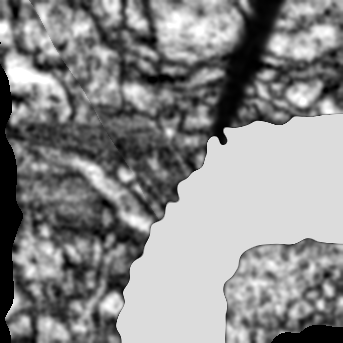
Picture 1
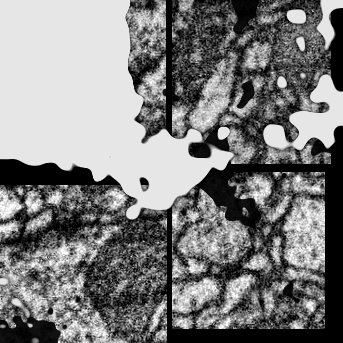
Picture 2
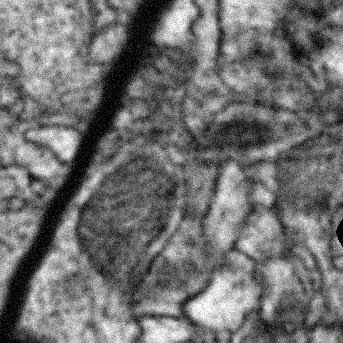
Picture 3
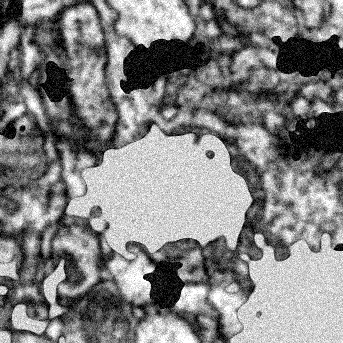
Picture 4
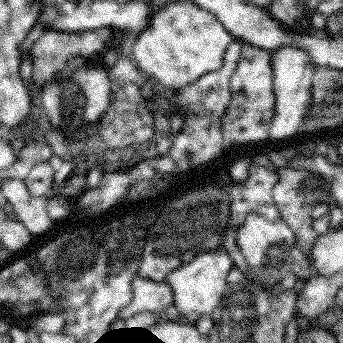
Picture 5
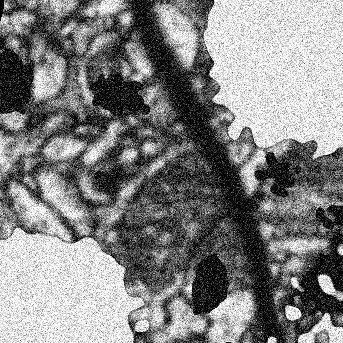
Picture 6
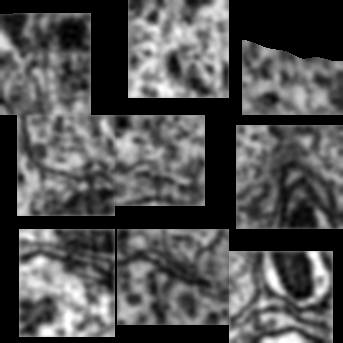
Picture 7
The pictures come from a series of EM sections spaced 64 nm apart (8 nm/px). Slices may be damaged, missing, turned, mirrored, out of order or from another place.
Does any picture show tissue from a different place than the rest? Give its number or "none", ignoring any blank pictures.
7

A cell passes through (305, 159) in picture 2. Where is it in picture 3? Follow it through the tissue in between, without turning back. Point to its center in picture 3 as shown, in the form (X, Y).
(316, 308)

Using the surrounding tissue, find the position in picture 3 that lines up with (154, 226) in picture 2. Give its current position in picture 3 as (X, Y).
(144, 167)

